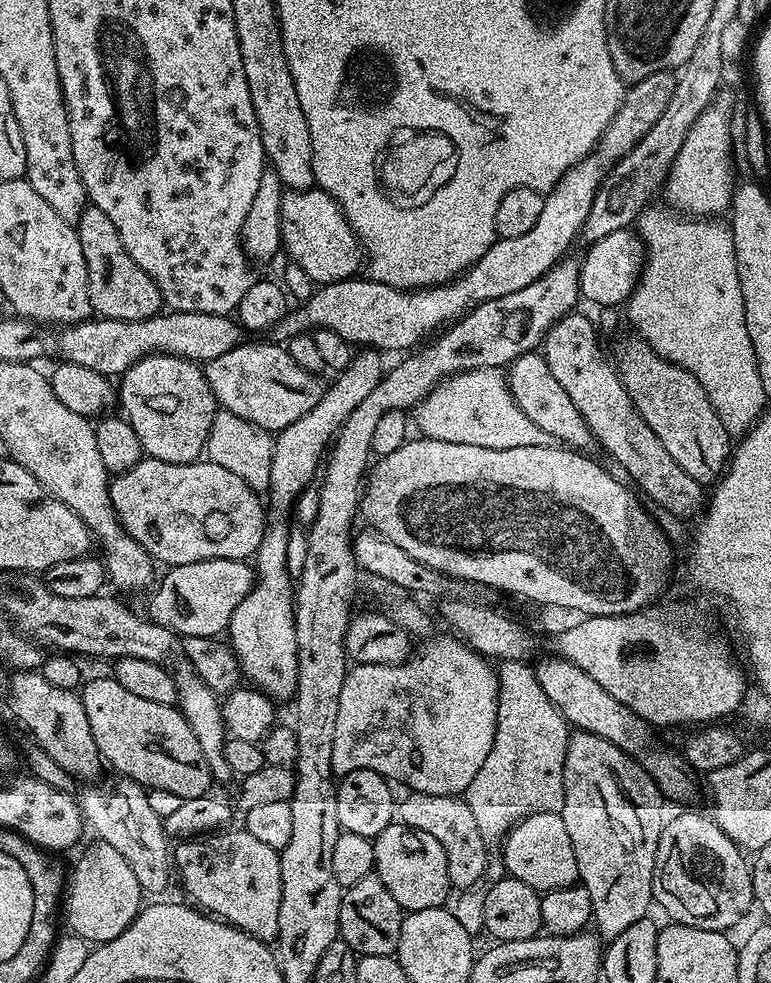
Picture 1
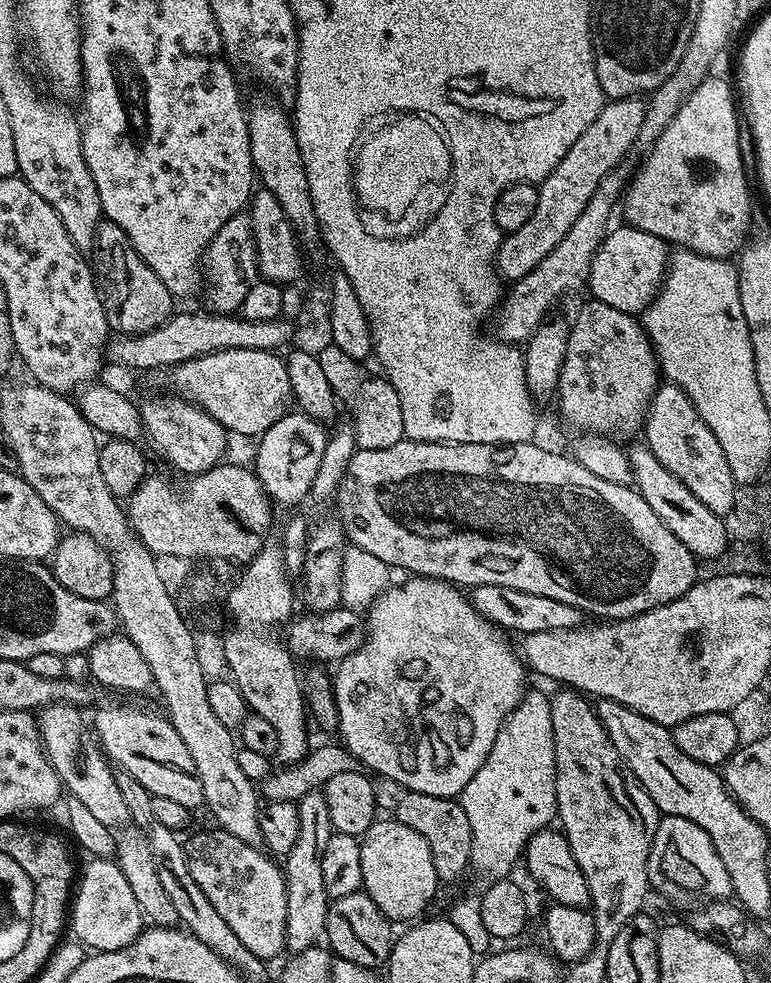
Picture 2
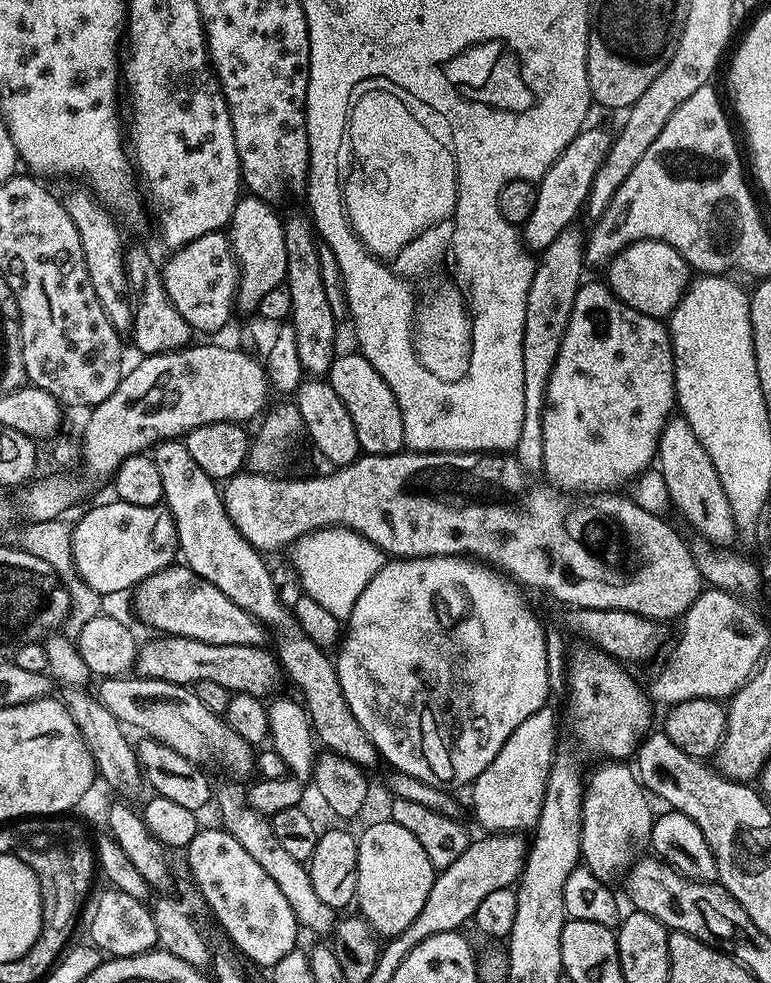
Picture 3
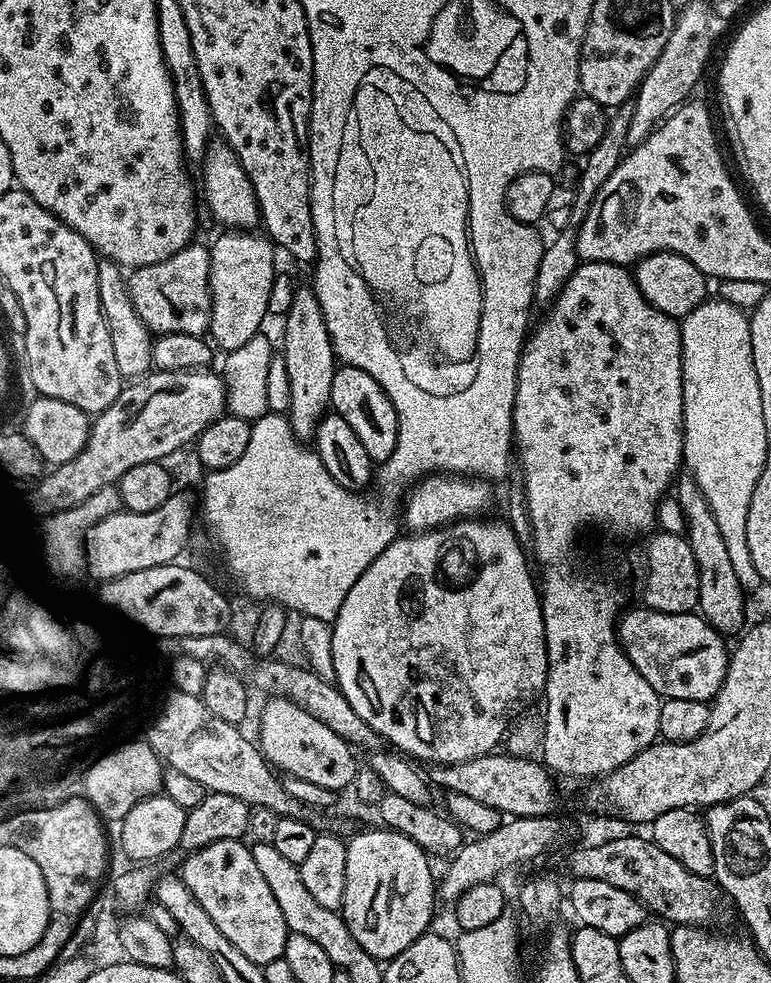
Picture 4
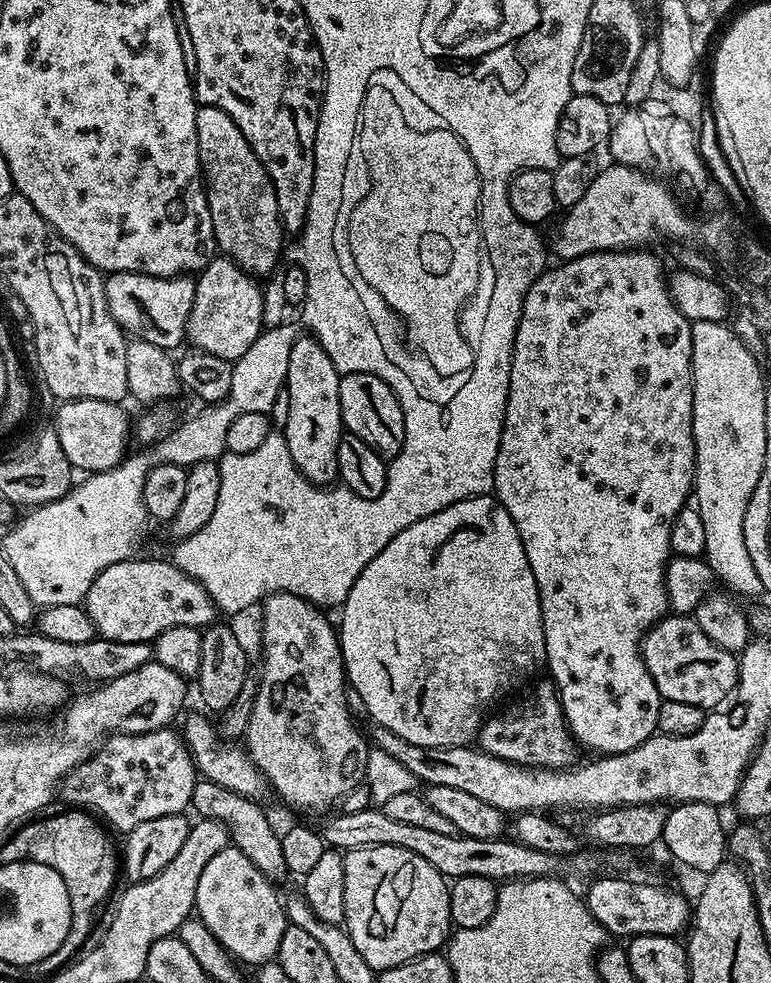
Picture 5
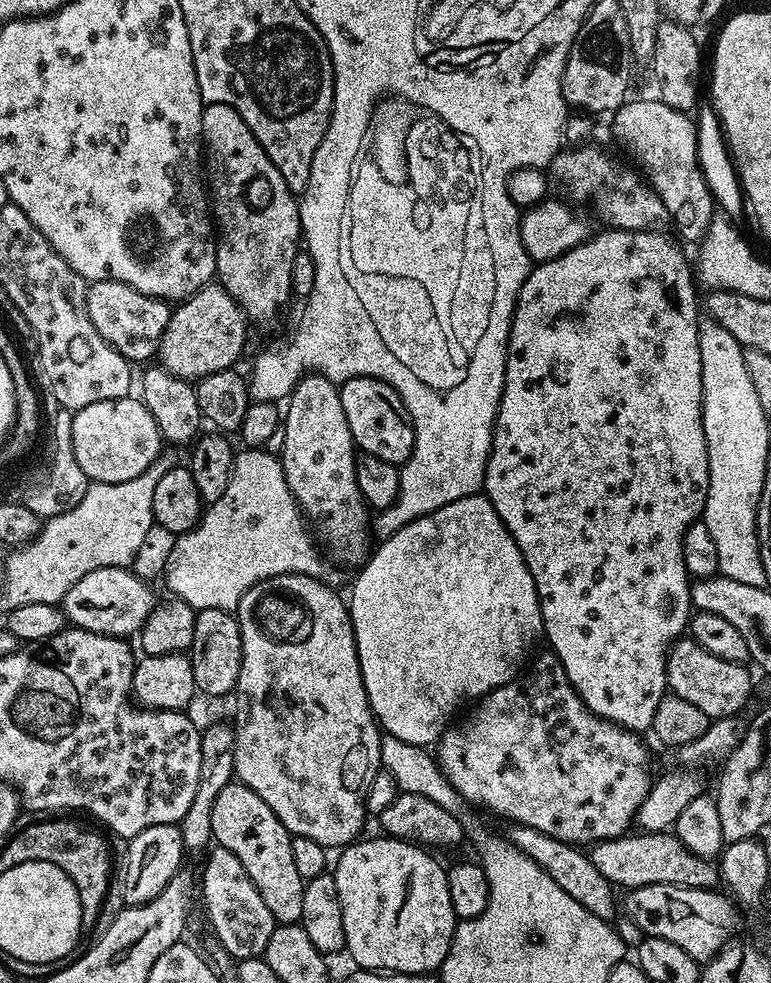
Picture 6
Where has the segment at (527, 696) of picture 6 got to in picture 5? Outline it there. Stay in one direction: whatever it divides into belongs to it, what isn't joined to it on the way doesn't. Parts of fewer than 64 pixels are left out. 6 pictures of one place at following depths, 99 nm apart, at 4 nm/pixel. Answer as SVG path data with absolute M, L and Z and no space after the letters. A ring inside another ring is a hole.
M545 682L533 696L526 697L521 704L516 704L497 716L491 716L483 721L478 733L480 751L511 764L522 764L526 768L564 770L577 763L578 745L568 728L568 719L564 717L559 695L551 683Z

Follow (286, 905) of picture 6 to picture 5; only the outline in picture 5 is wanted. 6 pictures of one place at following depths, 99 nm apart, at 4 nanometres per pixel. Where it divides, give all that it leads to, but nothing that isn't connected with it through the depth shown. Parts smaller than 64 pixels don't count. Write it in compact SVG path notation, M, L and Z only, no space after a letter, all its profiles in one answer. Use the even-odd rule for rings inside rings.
M203 778L197 779L192 795L191 811L196 811L197 817L206 820L218 820L228 831L228 839L258 870L272 882L279 882L283 876L289 875L286 858L282 858L281 833L272 829L268 816L263 812L261 805L255 800L246 798L234 790L226 790L226 786L218 786L214 782Z

